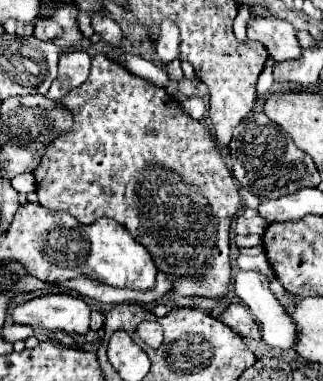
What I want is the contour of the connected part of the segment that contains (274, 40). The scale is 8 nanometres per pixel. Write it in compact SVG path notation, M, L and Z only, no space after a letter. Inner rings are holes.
M251 16L247 22L247 36L261 42L275 62L301 58L301 46L295 28L287 20L275 16Z

